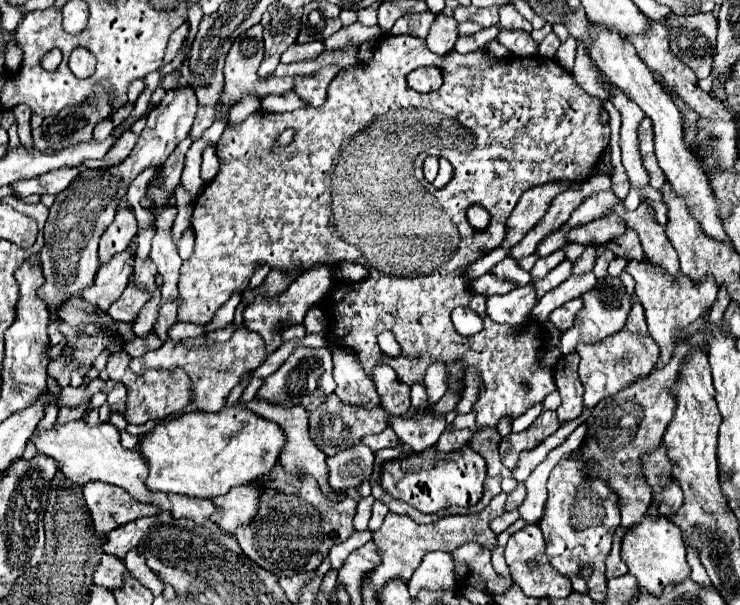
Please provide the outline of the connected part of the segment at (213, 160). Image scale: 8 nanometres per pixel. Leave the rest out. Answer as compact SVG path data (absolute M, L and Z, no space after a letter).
M208 146L204 152L202 152L202 180L204 182L210 182L216 174L218 174L218 156L216 155L216 148L214 146Z

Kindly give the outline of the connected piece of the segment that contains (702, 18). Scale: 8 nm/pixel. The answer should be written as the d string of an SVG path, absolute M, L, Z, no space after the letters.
M712 12L694 16L670 14L666 22L670 28L670 50L684 64L690 64L698 78L708 78L716 52L716 16Z

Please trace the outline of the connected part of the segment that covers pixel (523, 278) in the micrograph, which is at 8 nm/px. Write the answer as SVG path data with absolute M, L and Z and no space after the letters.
M510 257L499 262L492 268L491 272L499 279L508 279L515 282L518 287L523 287L531 281L530 273L522 270L517 262Z

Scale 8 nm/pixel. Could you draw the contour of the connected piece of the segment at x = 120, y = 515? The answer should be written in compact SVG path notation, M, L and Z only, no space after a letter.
M102 482L86 484L84 498L92 512L92 520L98 536L106 536L108 532L112 532L114 528L126 522L132 522L144 516L154 516L158 512L158 508L134 500L122 488L102 484Z

